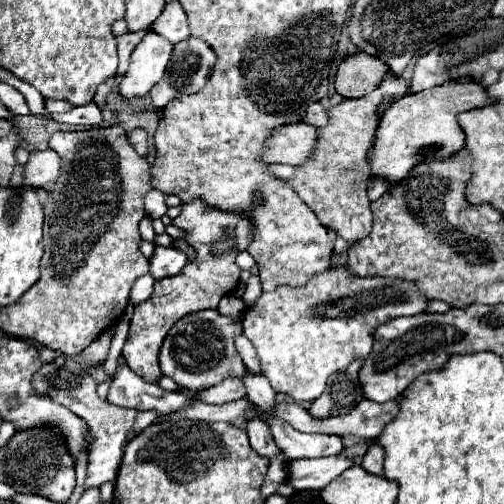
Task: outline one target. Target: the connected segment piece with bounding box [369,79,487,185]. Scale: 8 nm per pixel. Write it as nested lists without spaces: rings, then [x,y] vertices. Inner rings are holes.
[[[457,79],[439,87],[421,91],[419,95],[405,95],[397,103],[389,105],[377,127],[375,143],[371,147],[371,175],[387,181],[389,185],[399,183],[407,173],[427,157],[449,157],[463,149],[463,131],[459,129],[457,115],[467,109],[487,105],[485,89],[469,79]],[[421,149],[431,149],[429,155]]]

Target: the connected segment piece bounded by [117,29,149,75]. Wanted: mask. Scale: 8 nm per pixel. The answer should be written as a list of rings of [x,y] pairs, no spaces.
[[[143,29],[143,31],[137,31],[137,33],[125,33],[125,35],[117,37],[117,51],[119,51],[117,75],[125,75],[127,65],[129,65],[129,57],[131,57],[131,51],[137,47],[137,43],[143,39],[143,35],[145,35],[147,31],[149,31],[149,29]]]

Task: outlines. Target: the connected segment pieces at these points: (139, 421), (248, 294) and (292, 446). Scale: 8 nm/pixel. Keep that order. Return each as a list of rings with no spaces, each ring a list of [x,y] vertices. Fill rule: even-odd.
[[[143,411],[143,413],[139,413],[139,415],[135,417],[135,427],[131,427],[129,435],[143,431],[143,429],[145,429],[147,425],[151,425],[155,419],[157,419],[157,413],[155,413],[155,411]]]
[[[251,275],[247,281],[247,291],[245,291],[245,295],[243,295],[245,305],[251,305],[259,295],[261,295],[261,283],[259,283],[259,276]]]
[[[275,419],[269,427],[277,447],[291,459],[322,458],[341,455],[345,451],[343,437],[339,435],[305,435]]]

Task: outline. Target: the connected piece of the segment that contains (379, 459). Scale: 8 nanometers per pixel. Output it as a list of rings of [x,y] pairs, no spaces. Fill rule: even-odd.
[[[371,443],[363,461],[361,461],[361,467],[373,475],[383,475],[383,457],[385,457],[383,449],[379,445]]]

